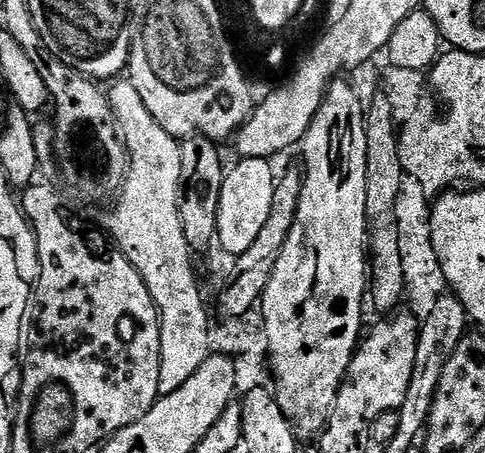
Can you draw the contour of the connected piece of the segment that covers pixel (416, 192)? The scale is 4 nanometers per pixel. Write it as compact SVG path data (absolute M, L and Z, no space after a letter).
M405 176L396 198L396 222L399 230L399 252L402 255L407 306L419 322L425 321L448 289L442 266L431 242L431 198L417 178Z

